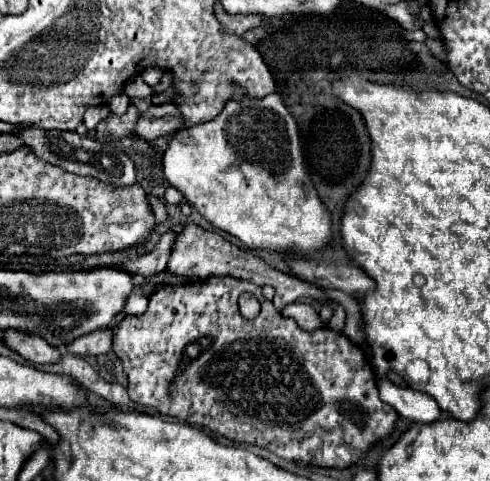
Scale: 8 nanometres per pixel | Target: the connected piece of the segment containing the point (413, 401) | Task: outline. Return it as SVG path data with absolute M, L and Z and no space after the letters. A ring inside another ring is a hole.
M379 378L377 386L379 386L381 400L391 404L403 418L419 424L433 424L439 420L441 408L429 394L417 392L413 388L395 386L387 378Z

